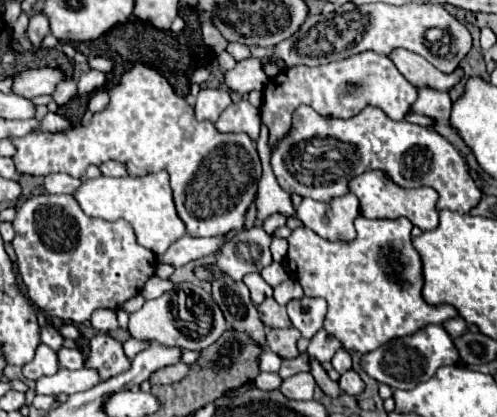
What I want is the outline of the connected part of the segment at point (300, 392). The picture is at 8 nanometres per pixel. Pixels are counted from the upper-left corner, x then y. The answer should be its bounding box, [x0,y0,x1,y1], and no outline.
[280,371,316,399]

